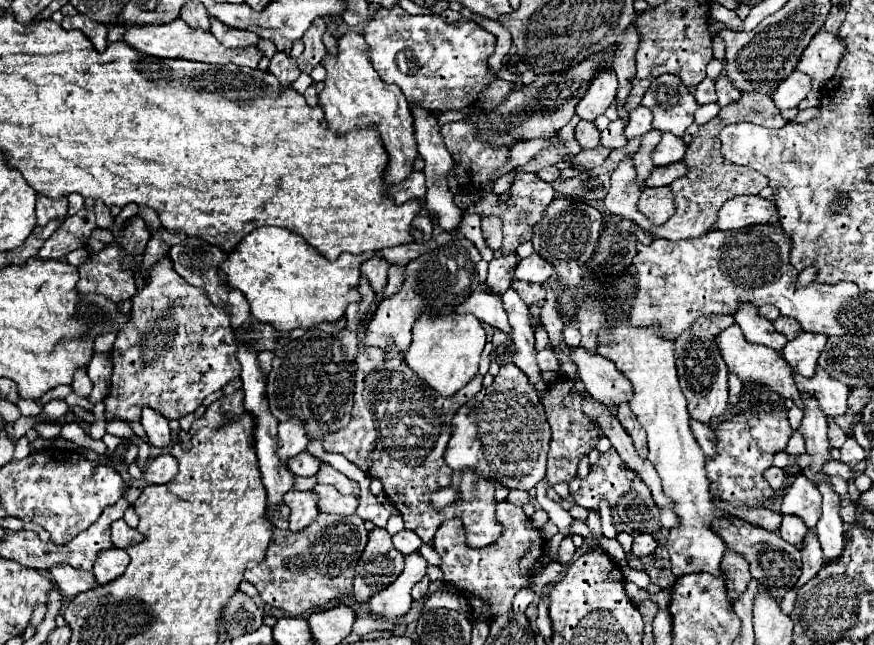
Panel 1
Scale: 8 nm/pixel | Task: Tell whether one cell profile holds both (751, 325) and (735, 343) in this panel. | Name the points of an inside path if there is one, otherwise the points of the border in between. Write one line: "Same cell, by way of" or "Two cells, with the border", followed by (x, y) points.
Two cells, with the border (735, 322), (743, 331), (743, 336), (746, 338), (746, 341), (770, 347), (770, 349), (774, 349), (774, 351), (781, 352)

